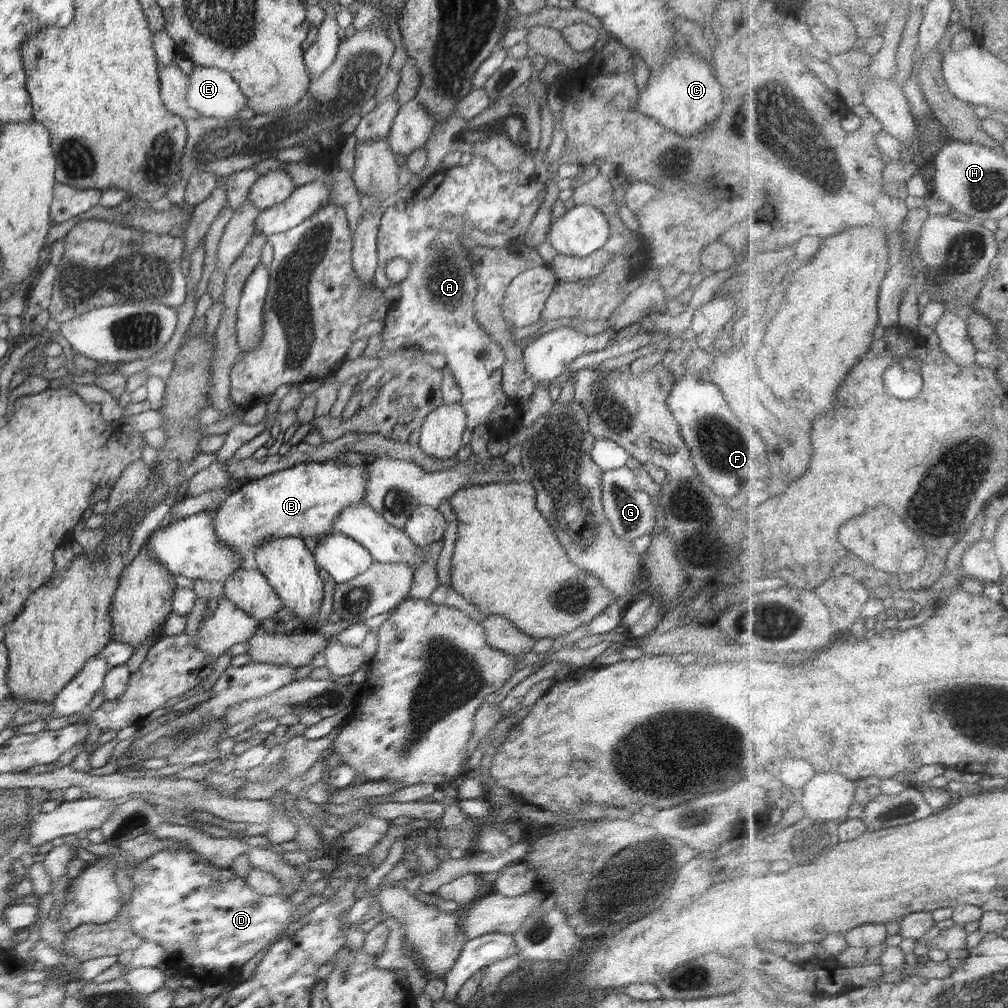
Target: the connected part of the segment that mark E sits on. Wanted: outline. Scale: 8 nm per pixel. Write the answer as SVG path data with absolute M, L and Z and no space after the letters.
M193 65L186 80L186 102L202 116L225 120L247 106L239 84L222 70Z

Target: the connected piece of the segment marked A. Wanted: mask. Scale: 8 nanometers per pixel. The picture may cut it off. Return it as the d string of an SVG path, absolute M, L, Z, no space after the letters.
M474 155L468 165L448 166L440 169L429 178L426 184L415 190L408 200L389 206L383 212L379 222L376 238L378 263L373 277L374 286L383 290L391 286L384 274L384 268L394 258L408 260L409 274L408 278L398 285L402 295L400 300L389 304L390 310L384 319L384 328L380 334L382 339L382 343L380 339L380 350L371 357L382 360L400 349L409 348L418 348L424 353L444 354L447 367L461 388L459 404L466 414L467 430L473 431L480 426L486 426L488 429L494 428L494 430L506 430L520 420L521 412L518 403L512 401L501 385L505 353L501 345L496 343L475 320L474 301L477 294L477 283L472 276L470 264L468 264L470 260L466 260L468 252L465 249L465 241L470 243L469 237L466 237L462 230L446 230L444 221L446 217L452 215L464 215L468 225L476 227L476 230L480 232L492 234L504 232L514 226L514 222L522 214L524 207L536 199L542 202L545 195L546 186L536 175L526 176L517 168L504 171L484 155Z

